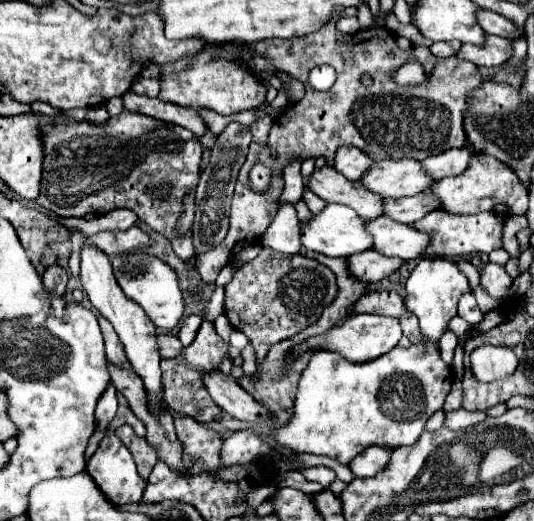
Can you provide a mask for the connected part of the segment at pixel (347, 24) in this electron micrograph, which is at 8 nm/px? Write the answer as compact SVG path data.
M339 17L335 21L335 25L337 25L337 33L343 35L343 37L345 35L355 35L359 31L359 21L355 17Z

